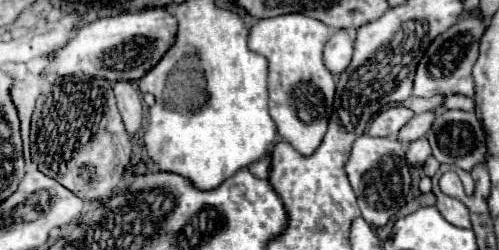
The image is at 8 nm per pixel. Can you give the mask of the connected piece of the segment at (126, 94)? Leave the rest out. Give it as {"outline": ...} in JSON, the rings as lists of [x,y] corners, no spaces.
{"outline":[[[120,80],[114,84],[114,94],[118,100],[118,110],[122,114],[122,120],[126,124],[126,130],[130,136],[136,134],[136,130],[142,124],[142,100],[140,90],[134,86],[134,82]]]}

